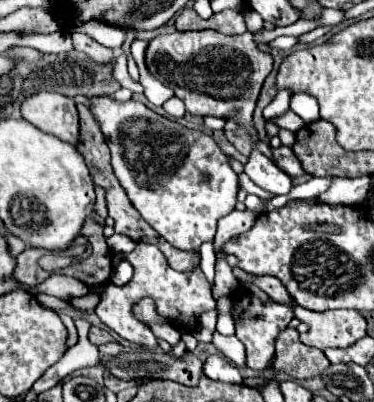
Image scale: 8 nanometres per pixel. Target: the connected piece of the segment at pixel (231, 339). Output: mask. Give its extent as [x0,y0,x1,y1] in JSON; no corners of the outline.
[212,332,244,366]

